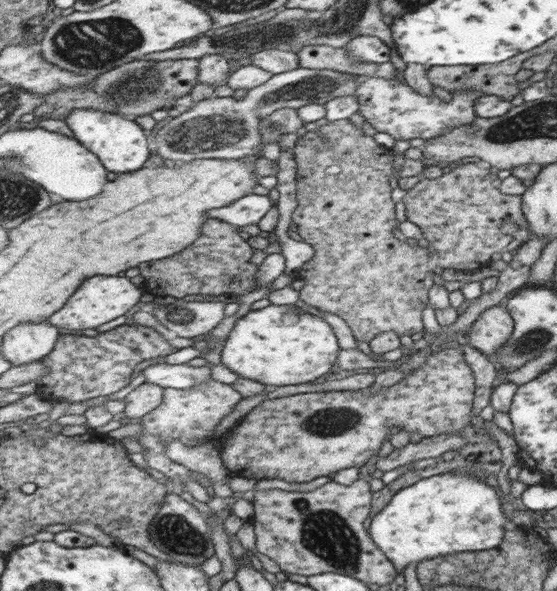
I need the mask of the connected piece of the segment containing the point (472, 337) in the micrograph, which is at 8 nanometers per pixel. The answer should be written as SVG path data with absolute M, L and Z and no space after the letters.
M492 305L474 320L465 334L468 346L490 356L512 335L512 317L507 309Z

